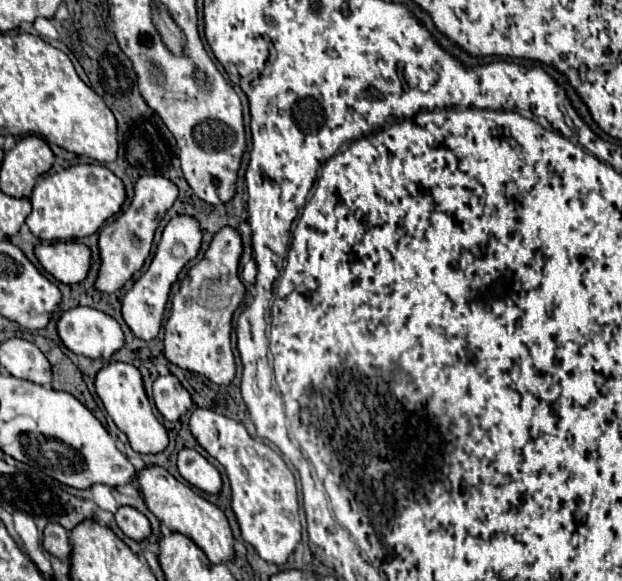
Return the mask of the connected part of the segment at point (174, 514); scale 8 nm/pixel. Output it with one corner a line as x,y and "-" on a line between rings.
147,466
147,468
139,470
137,472
137,482
139,482
141,494
145,496
147,508
159,518
159,522
163,526
167,526
167,530
179,532
179,534
191,538
207,554
211,564
225,564
225,562
235,558
233,532
231,532
231,526
229,526
223,510
219,510
215,504
201,498
189,486
175,480
161,466

